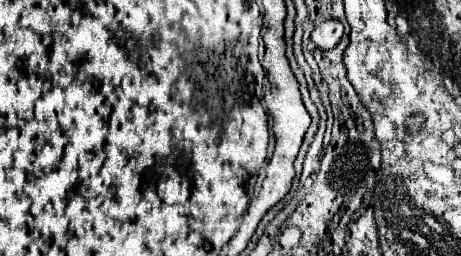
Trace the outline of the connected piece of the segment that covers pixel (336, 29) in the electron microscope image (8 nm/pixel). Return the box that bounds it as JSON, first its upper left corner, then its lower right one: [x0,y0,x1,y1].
[312,19,344,51]

